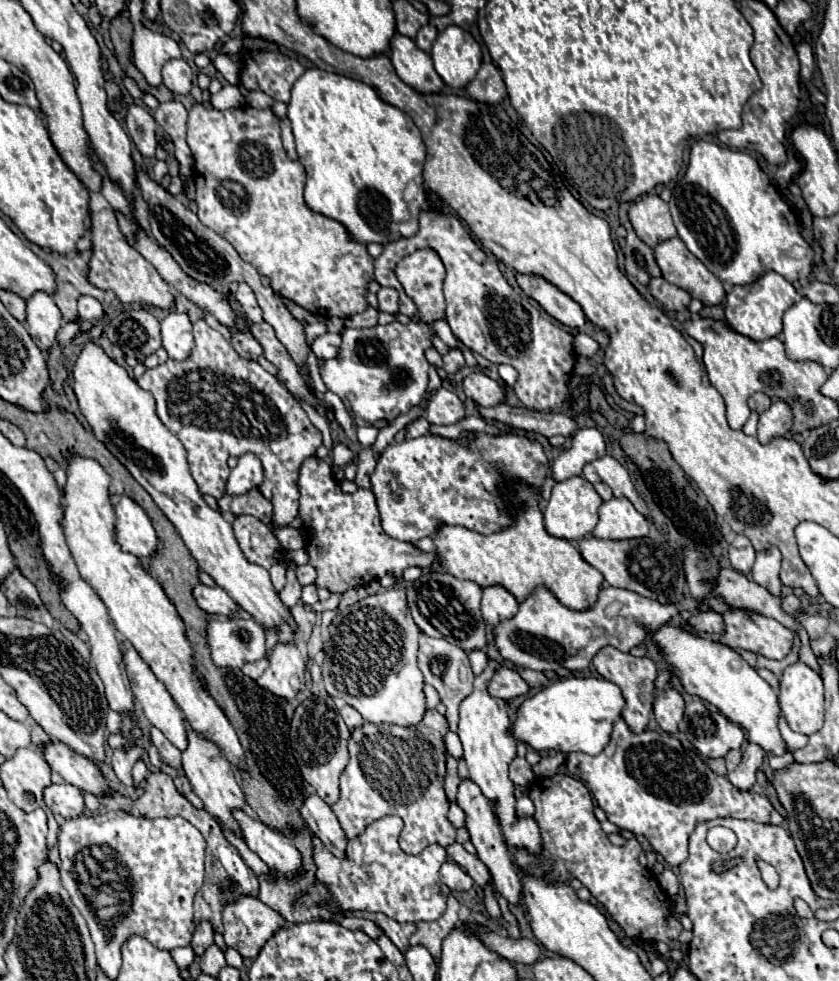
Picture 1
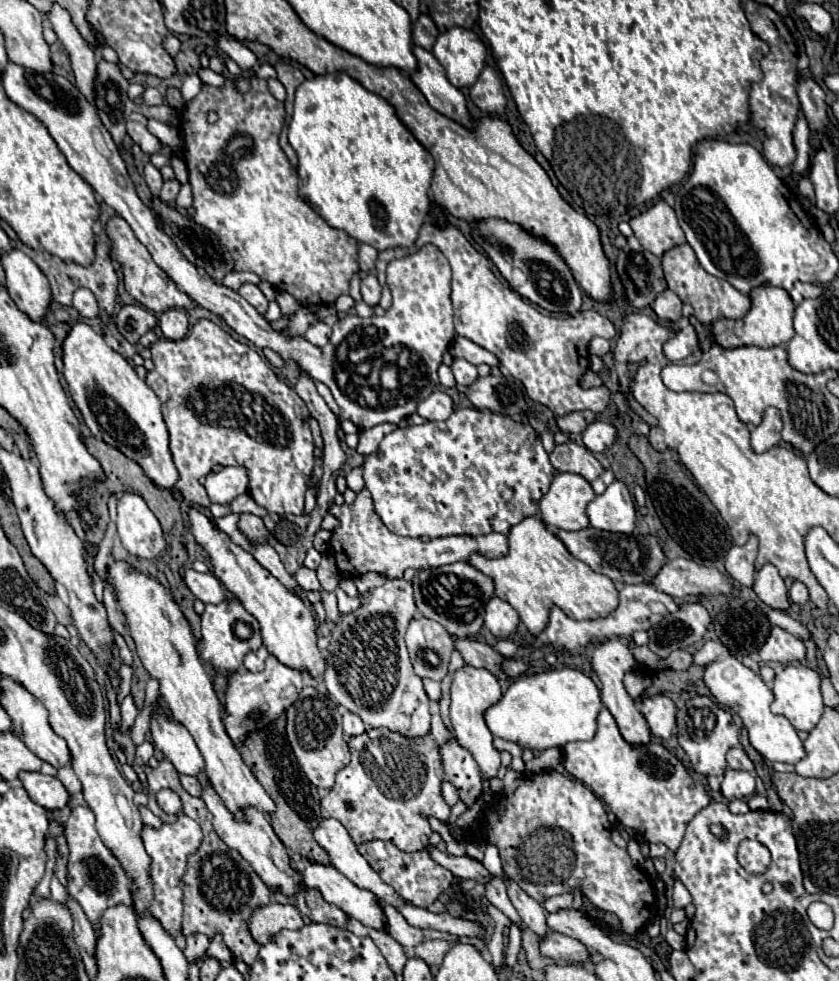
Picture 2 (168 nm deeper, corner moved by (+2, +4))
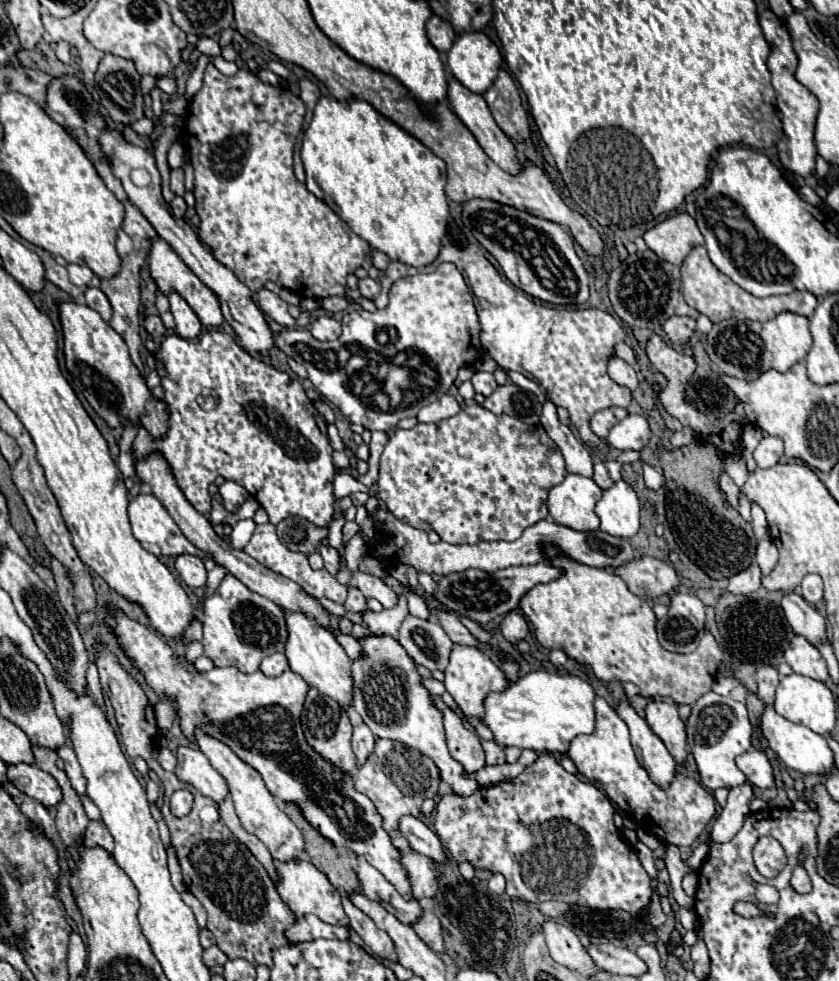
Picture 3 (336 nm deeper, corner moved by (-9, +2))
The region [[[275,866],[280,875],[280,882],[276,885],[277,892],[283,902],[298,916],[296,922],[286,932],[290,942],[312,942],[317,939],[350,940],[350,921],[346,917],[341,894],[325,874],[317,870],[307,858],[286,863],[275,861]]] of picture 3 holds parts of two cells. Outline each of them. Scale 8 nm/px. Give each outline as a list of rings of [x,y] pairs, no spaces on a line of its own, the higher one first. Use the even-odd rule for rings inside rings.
[[[304,858],[301,861],[294,860],[286,863],[275,861],[275,866],[280,875],[280,882],[276,885],[277,892],[279,892],[283,902],[285,902],[291,911],[299,918],[312,915],[333,926],[350,925],[349,918],[346,917],[341,902],[340,892],[333,887],[329,879],[325,877],[325,874],[317,870],[314,864],[311,864],[310,860]]]
[[[312,915],[297,918],[286,936],[292,943],[312,942],[317,939],[350,940],[350,925],[333,926]]]

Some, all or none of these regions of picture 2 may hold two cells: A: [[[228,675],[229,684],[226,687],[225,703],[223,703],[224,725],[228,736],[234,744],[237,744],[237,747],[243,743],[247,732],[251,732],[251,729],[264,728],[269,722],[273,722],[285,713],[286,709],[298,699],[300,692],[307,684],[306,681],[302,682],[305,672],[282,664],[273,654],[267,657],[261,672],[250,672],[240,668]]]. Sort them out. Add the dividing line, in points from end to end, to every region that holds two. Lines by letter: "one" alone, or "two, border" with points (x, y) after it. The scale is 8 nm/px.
A: one

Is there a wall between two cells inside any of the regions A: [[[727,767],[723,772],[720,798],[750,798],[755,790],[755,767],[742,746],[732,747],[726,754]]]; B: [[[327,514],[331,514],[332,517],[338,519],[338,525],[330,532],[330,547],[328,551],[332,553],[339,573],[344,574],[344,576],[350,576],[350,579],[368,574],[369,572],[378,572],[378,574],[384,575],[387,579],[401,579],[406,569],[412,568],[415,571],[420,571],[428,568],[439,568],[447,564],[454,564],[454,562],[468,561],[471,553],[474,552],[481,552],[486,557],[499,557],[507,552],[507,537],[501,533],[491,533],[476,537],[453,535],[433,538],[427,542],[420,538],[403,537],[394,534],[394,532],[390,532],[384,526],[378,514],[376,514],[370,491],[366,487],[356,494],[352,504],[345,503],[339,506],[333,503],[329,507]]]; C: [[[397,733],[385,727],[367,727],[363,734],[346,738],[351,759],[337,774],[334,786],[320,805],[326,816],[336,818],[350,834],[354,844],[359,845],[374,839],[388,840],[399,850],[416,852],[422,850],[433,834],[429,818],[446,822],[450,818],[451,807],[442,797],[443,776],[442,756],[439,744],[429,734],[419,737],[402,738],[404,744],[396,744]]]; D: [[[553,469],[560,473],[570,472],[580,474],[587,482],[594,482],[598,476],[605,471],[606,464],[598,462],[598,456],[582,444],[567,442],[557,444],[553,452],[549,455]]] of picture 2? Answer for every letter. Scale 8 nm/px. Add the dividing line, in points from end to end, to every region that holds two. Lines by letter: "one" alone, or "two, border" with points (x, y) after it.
A: two, border (727, 767), (746, 769), (754, 773)
B: one
C: one
D: one

